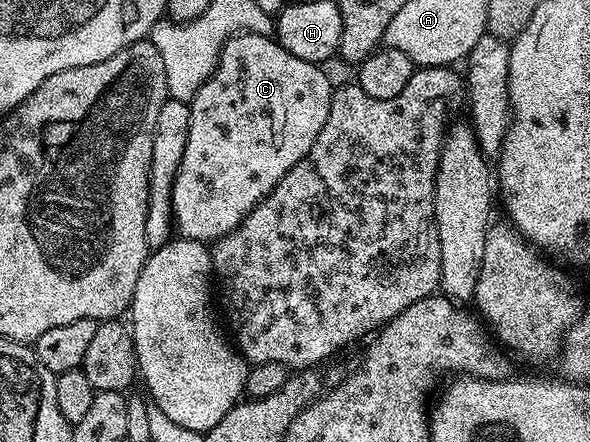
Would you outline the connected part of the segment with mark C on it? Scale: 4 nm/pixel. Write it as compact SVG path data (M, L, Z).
M242 33L226 41L216 69L211 73L211 77L207 77L207 81L201 86L199 93L195 93L195 97L188 102L191 113L191 130L187 133L187 149L183 149L183 161L179 165L179 173L175 177L173 186L173 222L176 234L180 238L194 239L209 245L222 239L225 235L229 235L245 220L245 216L251 213L251 209L255 209L257 203L261 203L269 196L271 189L275 189L279 180L296 163L303 161L303 157L307 157L311 145L315 145L315 137L319 137L319 129L323 129L323 125L327 121L331 97L335 90L334 84L329 84L328 77L321 71L324 70L318 64L308 63L287 53L287 49L283 49L283 45L279 45L276 38L267 35Z

